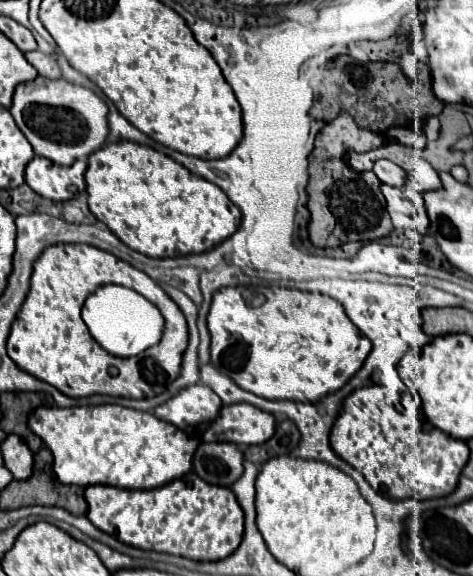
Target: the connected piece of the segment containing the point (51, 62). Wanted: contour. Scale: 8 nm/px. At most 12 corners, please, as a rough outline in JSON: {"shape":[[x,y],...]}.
{"shape":[[26,53],[28,63],[46,79],[60,79],[52,55]]}

